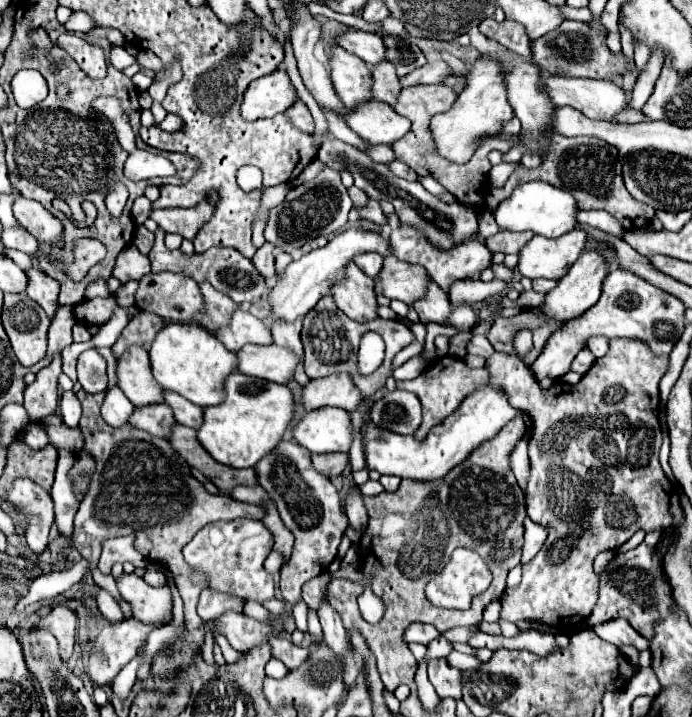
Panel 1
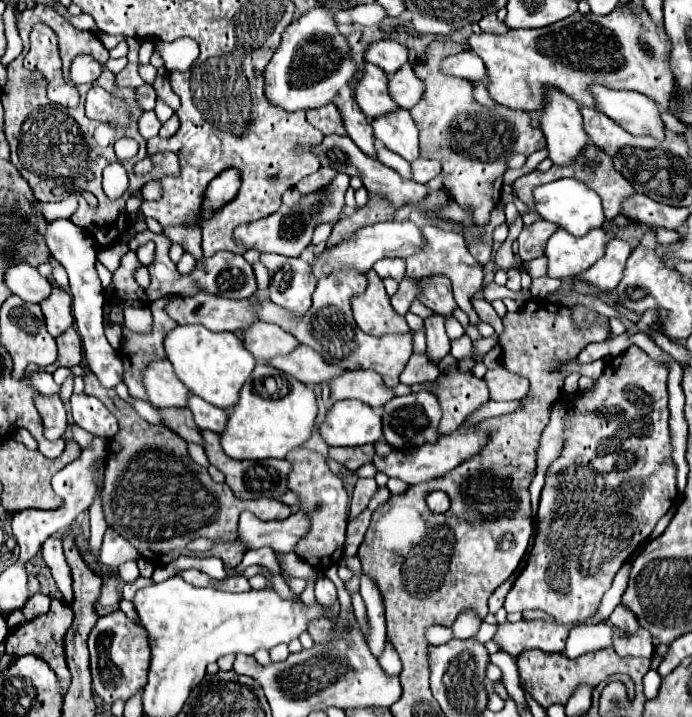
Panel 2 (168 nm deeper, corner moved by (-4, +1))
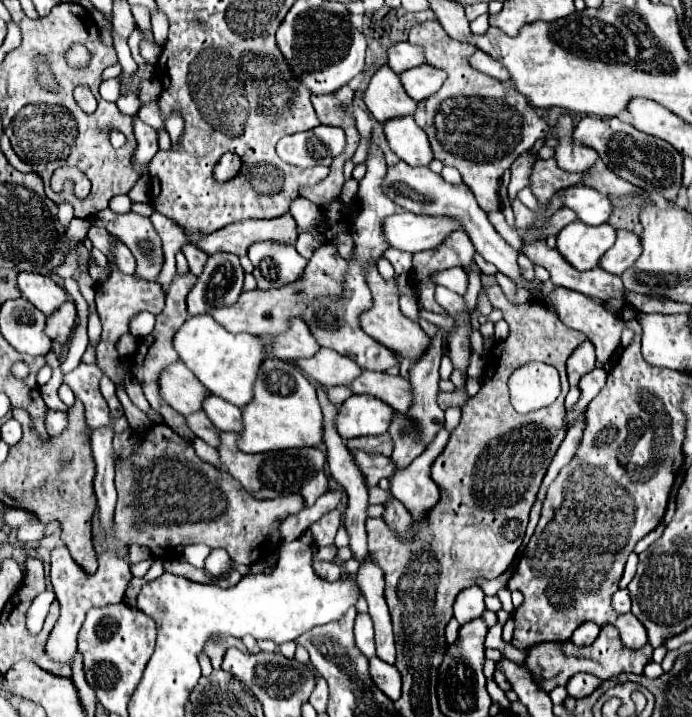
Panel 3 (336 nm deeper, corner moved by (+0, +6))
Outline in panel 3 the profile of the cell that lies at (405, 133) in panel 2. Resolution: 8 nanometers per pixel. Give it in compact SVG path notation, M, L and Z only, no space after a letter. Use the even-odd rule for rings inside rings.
M412 116L390 118L382 124L390 150L410 166L428 166L434 158L426 132L416 126Z

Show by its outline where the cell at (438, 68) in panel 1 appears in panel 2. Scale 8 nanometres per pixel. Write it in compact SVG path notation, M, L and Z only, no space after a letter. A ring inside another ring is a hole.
M464 51L452 57L446 57L442 61L442 71L446 75L454 75L454 77L462 77L468 81L484 81L486 79L486 67L484 61L474 55L472 51Z

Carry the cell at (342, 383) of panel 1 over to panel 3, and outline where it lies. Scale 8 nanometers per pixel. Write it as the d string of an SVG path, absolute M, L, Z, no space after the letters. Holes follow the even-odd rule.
M364 370L350 386L354 394L368 394L398 412L408 412L410 408L410 382L402 376L390 376L386 372Z

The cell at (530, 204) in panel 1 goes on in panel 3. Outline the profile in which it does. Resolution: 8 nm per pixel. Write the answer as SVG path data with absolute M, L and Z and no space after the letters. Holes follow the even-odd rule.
M584 184L568 186L568 188L560 190L558 194L562 200L562 206L576 212L578 220L588 226L604 224L608 220L608 216L612 214L610 200L590 186L584 186Z

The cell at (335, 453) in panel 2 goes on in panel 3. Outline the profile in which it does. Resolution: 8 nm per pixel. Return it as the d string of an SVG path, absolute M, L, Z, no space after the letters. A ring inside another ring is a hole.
M388 434L352 438L352 440L346 440L346 448L350 452L364 450L366 454L384 454L384 456L390 456L392 454L392 442L390 442L390 436Z

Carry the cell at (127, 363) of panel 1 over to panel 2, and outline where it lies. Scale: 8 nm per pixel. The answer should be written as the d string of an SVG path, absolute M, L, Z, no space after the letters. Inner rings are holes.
M168 359L154 361L144 371L144 387L154 407L188 407L188 397L192 395L188 387L176 379L174 367Z

